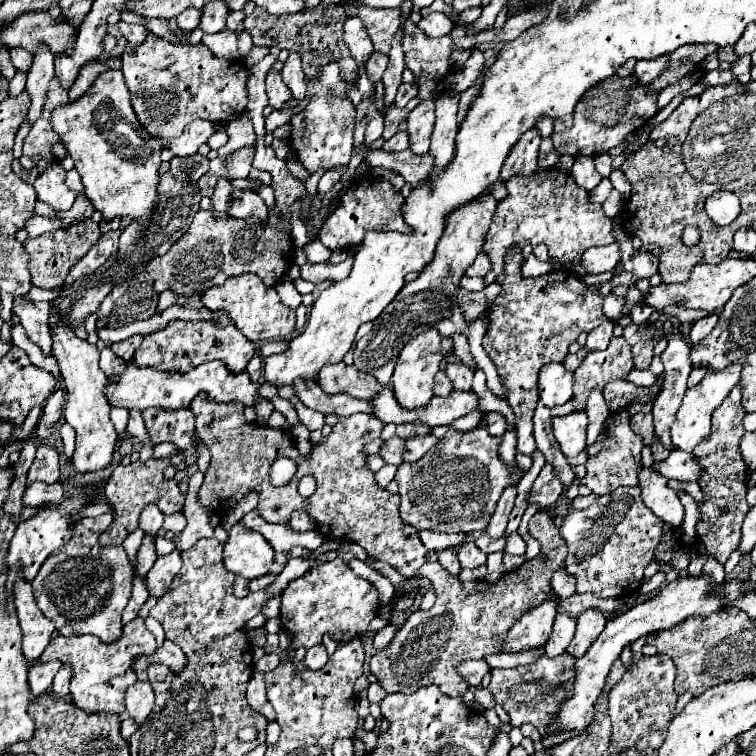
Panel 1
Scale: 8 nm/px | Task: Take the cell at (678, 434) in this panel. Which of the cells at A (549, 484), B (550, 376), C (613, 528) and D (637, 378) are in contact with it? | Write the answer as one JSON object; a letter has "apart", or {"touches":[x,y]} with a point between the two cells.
{"A":"apart","B":"apart","C":"apart","D":"apart"}

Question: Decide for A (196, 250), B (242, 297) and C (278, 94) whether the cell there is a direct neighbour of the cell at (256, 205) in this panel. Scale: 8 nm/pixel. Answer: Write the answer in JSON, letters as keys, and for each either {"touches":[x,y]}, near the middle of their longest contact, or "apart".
{"A":{"touches":[253,217]},"B":"apart","C":"apart"}

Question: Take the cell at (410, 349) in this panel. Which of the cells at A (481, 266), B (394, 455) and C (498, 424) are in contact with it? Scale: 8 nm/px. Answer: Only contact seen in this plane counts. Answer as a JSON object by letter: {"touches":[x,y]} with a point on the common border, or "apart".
{"A":"apart","B":"apart","C":"apart"}

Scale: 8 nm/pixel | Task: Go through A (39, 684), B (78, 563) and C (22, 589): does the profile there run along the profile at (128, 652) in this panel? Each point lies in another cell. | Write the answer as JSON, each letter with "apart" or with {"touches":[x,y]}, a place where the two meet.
{"A":{"touches":[48,661]},"B":{"touches":[95,635]},"C":{"touches":[43,651]}}

